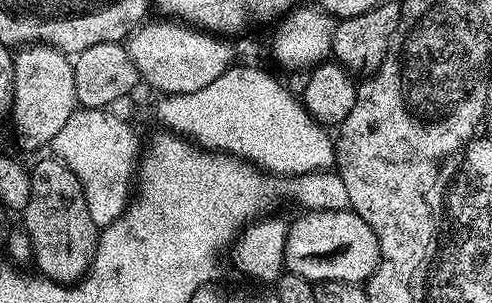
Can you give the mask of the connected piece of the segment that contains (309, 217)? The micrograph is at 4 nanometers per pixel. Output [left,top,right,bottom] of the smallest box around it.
[284,210,382,283]

